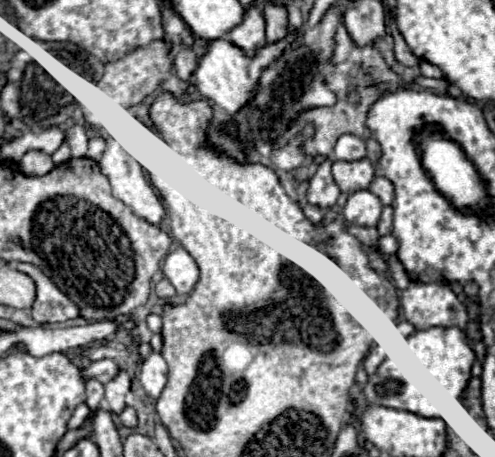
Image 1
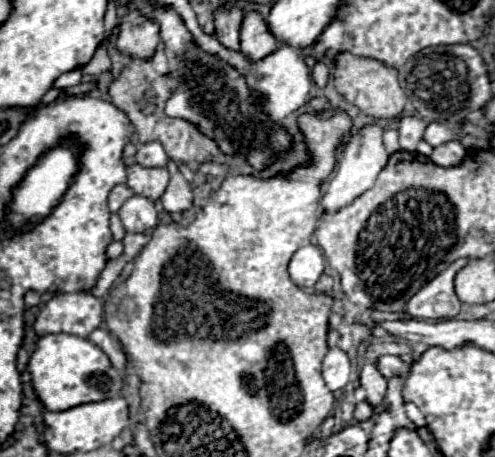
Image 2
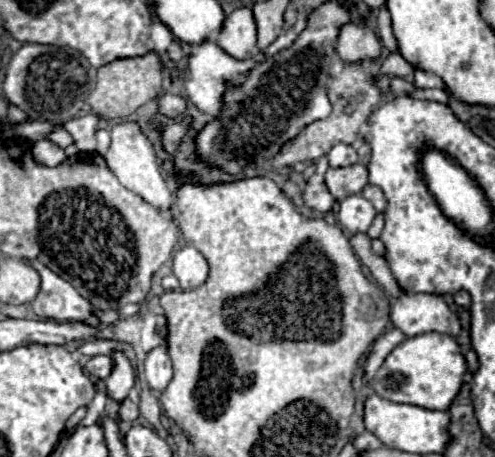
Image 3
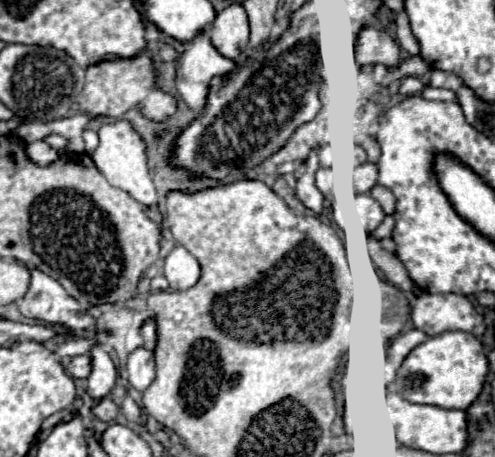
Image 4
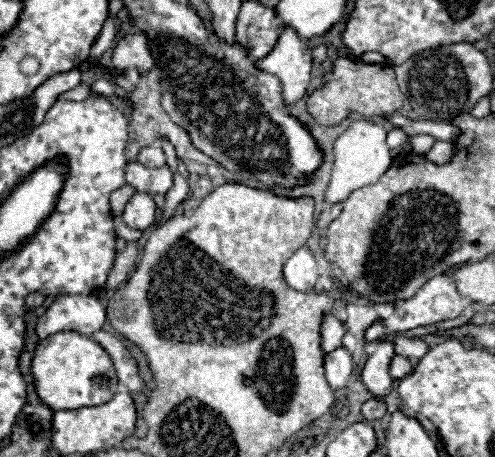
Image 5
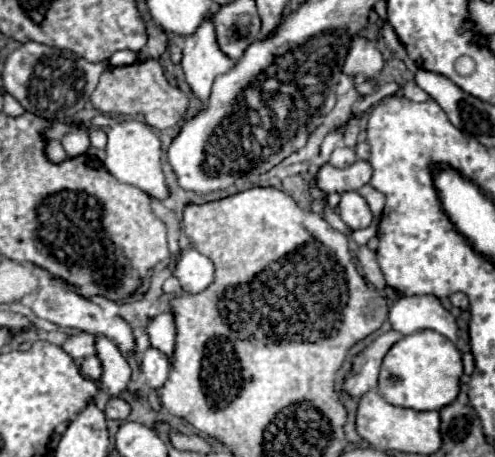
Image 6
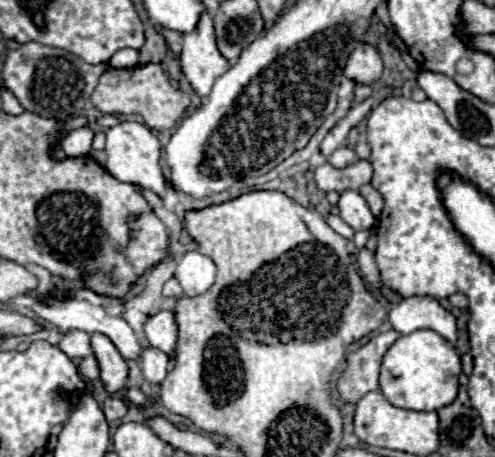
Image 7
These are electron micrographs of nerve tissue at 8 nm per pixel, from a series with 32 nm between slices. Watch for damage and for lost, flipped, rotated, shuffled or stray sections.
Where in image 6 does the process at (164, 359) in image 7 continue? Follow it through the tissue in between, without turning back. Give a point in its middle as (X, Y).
(155, 364)

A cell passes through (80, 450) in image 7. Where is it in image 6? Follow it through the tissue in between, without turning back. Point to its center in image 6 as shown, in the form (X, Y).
(84, 447)

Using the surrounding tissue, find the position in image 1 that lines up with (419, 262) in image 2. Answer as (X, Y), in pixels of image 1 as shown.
(69, 268)

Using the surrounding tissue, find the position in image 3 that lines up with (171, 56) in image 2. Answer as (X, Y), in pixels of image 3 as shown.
(323, 56)

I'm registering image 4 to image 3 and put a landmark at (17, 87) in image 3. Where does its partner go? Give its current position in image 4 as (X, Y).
(3, 87)

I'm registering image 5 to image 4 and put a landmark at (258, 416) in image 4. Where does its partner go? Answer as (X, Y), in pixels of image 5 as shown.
(219, 416)

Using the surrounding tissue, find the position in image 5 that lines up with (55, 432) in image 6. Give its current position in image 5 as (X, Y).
(439, 432)

